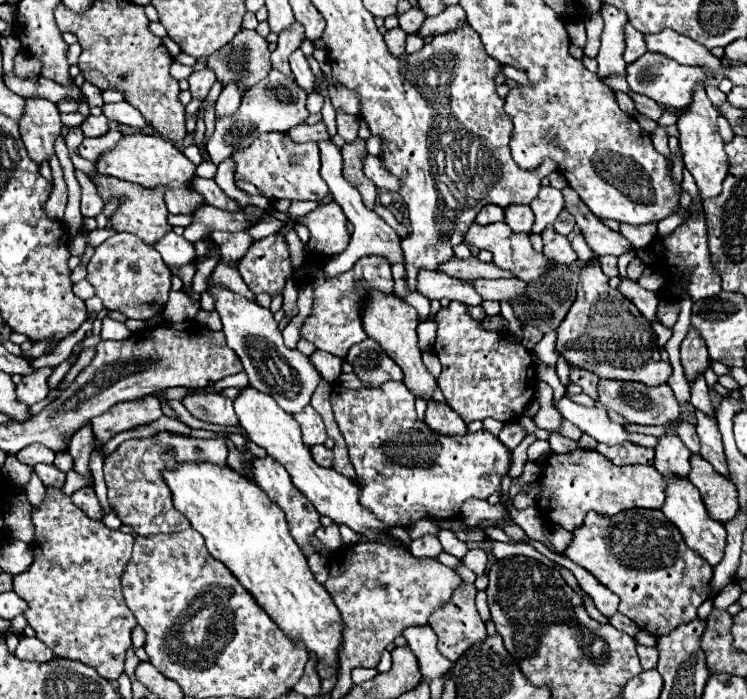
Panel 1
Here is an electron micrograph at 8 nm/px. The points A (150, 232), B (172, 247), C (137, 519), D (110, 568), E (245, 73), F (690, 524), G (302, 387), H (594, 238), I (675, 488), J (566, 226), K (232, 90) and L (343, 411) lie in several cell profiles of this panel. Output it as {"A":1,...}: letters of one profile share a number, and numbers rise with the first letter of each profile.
{"A":1,"B":2,"C":3,"D":4,"E":5,"F":6,"G":7,"H":8,"I":6,"J":9,"K":10,"L":11}

